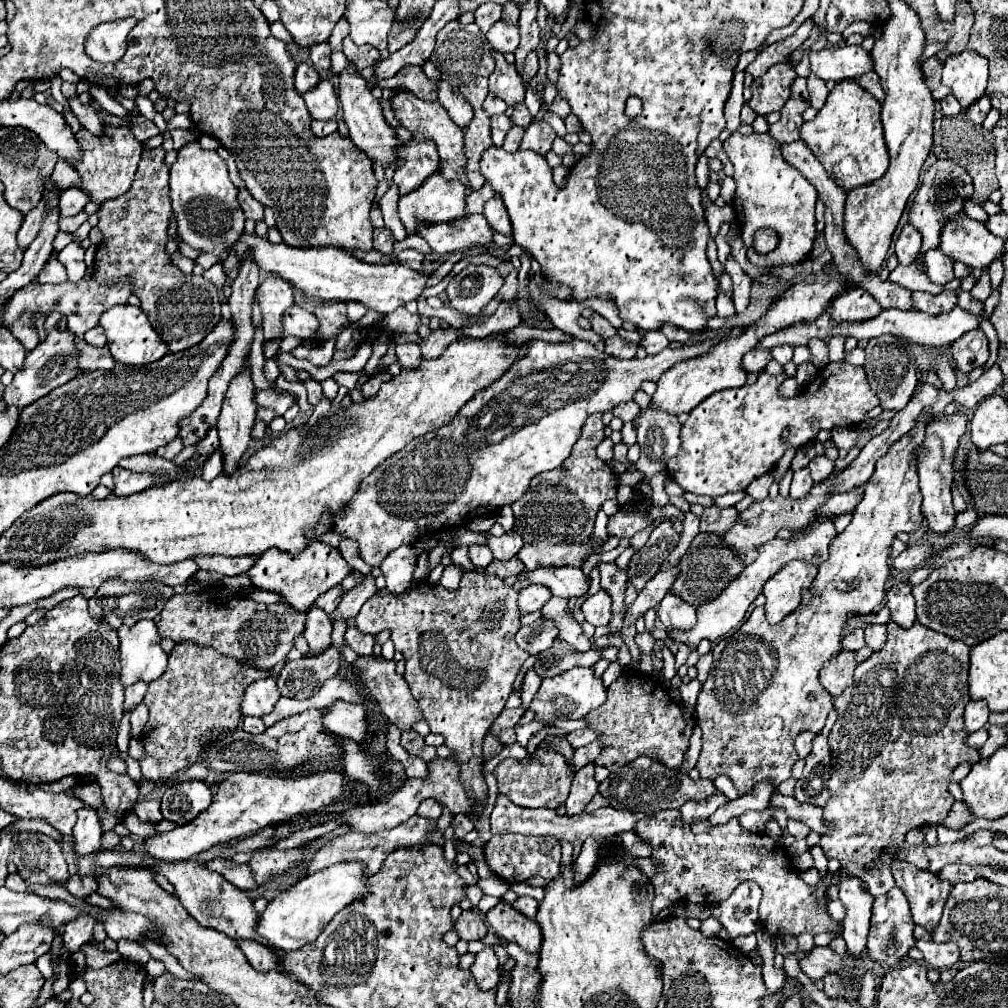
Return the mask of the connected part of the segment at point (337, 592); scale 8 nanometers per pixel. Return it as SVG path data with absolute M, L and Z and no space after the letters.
M336 585L334 589L328 589L326 593L322 593L322 595L316 599L316 603L318 603L320 609L324 609L324 611L330 615L330 613L338 607L338 601L342 599L342 595L344 595L342 585Z

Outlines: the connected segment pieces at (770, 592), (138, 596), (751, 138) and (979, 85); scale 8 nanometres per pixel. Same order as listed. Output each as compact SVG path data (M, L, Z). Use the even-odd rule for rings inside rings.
M790 561L766 581L762 593L766 595L766 619L770 623L780 623L800 605L800 591L812 587L816 571L804 561Z
M122 579L104 581L98 589L98 595L90 599L90 613L94 617L102 617L112 629L120 629L122 625L136 625L140 619L154 619L166 605L166 601L174 595L170 585L162 583L130 583Z
M732 133L732 137L724 143L724 151L730 155L734 166L734 211L744 245L748 247L748 259L758 267L798 265L808 259L818 235L814 221L818 201L816 187L804 179L796 167L788 165L788 161L782 157L782 145L768 133L752 133L748 137ZM762 227L770 227L778 233L780 245L776 247L776 253L760 255L754 251L754 233Z
M966 49L964 53L950 57L942 71L942 85L952 89L962 109L968 109L978 97L984 97L988 81L988 61L978 53Z

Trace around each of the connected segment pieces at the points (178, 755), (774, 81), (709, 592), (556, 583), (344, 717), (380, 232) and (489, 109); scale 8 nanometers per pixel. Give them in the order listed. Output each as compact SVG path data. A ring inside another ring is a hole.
M180 641L174 645L174 649L168 653L168 669L158 681L152 681L148 685L148 693L144 697L144 705L150 709L148 723L142 731L142 745L146 753L140 759L142 779L140 781L180 781L180 773L192 767L194 763L202 761L202 745L208 745L210 741L216 741L222 731L234 731L240 725L242 713L238 713L238 705L242 703L242 693L246 691L246 685L266 679L272 675L254 669L250 665L242 665L240 661L234 661L232 657L222 657L216 649L194 645L192 641Z
M788 63L774 65L774 69L766 71L764 77L758 77L752 81L752 99L748 105L758 115L768 115L772 111L780 111L782 105L790 97L790 87L794 83L794 67Z
M700 533L692 545L688 547L686 555L682 557L682 571L678 575L678 579L674 581L672 585L672 593L680 595L684 601L688 601L690 605L698 607L698 605L704 605L708 601L712 601L714 597L720 595L720 591L730 583L734 581L740 571L744 569L742 561L728 549L724 547L722 543L722 537L720 535L714 535L714 533Z
M562 567L562 569L536 569L530 573L524 573L520 581L530 581L530 583L540 583L552 589L554 595L558 597L580 597L588 591L590 583L588 577L580 567Z
M336 701L332 707L328 707L324 723L326 723L326 727L330 727L332 733L342 735L342 737L350 737L356 743L362 743L370 737L370 723L368 723L366 705Z
M374 229L374 251L380 251L384 255L390 257L392 263L396 263L396 255L394 255L394 237L388 229Z
M488 93L486 101L484 101L484 111L486 111L490 117L492 117L492 115L498 115L498 113L504 113L506 109L508 109L508 105L506 105L500 97Z

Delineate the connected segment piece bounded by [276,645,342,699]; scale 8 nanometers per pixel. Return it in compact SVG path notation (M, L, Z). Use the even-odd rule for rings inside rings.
M336 647L298 661L288 661L278 675L278 691L282 697L308 699L312 697L328 677L340 671L342 653Z

